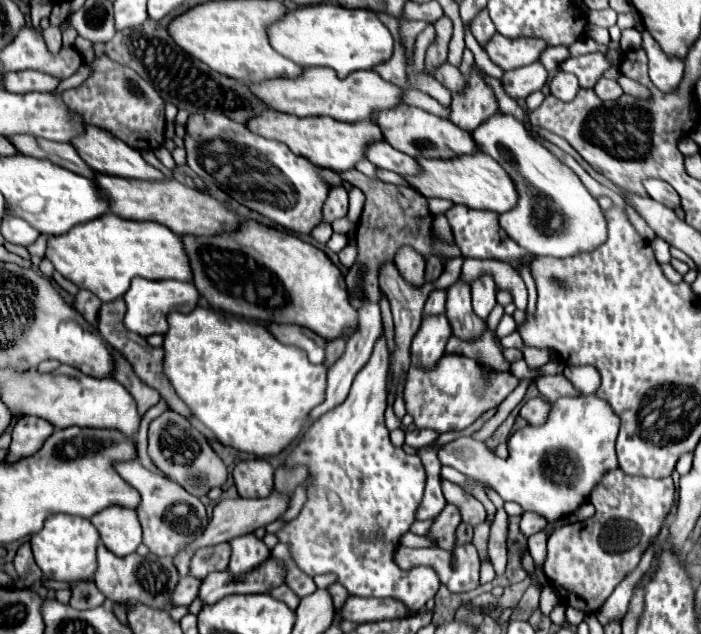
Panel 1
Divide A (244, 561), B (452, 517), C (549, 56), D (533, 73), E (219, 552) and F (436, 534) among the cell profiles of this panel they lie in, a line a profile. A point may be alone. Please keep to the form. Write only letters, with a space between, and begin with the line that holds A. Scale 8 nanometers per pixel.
A
B F
C
D
E

